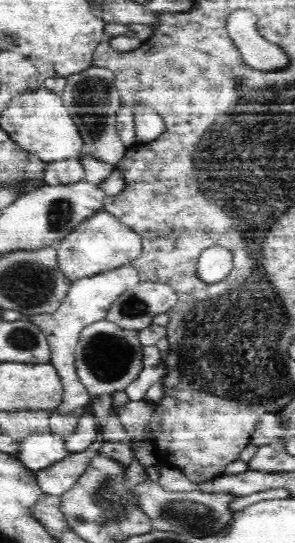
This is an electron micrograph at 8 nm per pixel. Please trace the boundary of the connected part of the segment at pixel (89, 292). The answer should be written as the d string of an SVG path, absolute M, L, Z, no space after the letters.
M132 264L121 265L90 277L83 277L73 281L72 285L70 285L69 293L59 305L59 308L54 310L54 313L43 313L27 318L42 330L51 349L49 361L58 370L59 377L61 378L64 401L54 413L68 415L68 413L74 413L78 407L86 407L90 403L90 395L86 387L81 383L81 379L78 378L77 369L74 366L74 361L76 361L74 351L80 342L79 335L83 327L90 322L104 319L111 308L112 302L116 301L119 295L122 295L122 293L138 285L140 282L138 270Z

